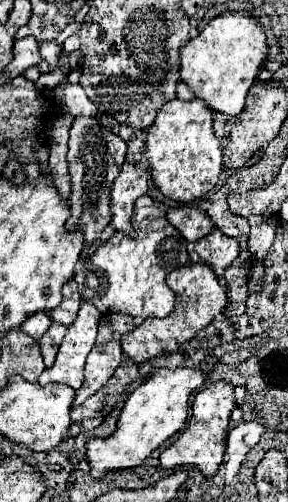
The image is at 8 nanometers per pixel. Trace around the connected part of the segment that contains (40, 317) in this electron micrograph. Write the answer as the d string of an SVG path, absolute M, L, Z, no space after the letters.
M37 312L33 314L31 318L27 318L23 324L21 324L21 330L29 336L33 336L35 340L39 340L51 326L51 318L47 312Z

